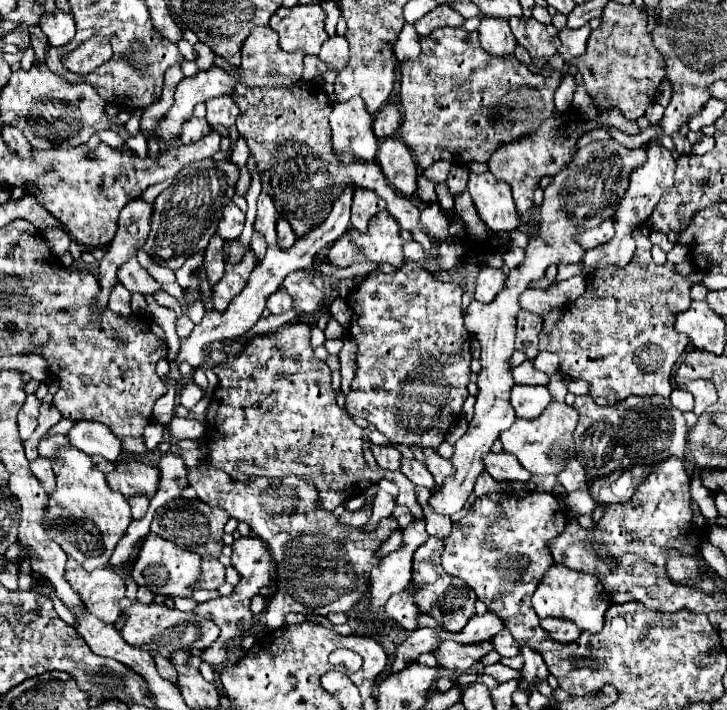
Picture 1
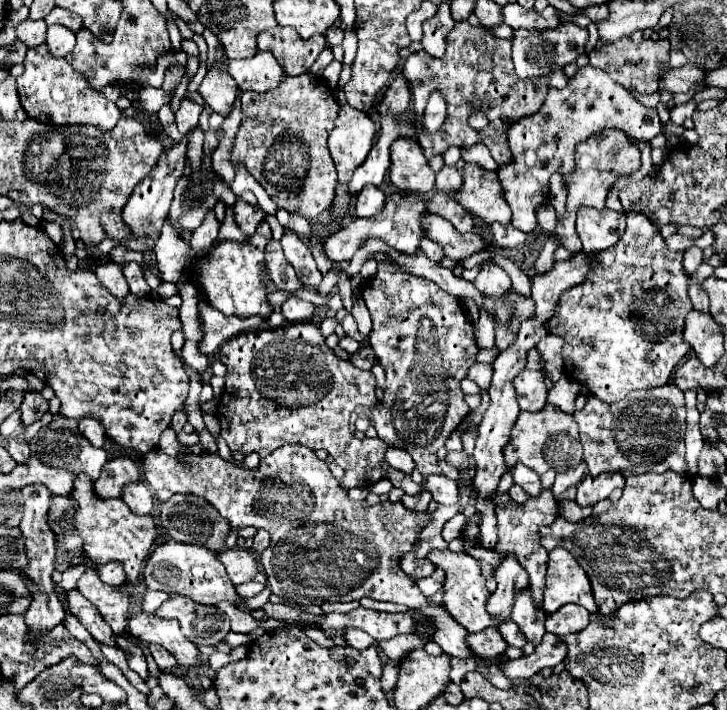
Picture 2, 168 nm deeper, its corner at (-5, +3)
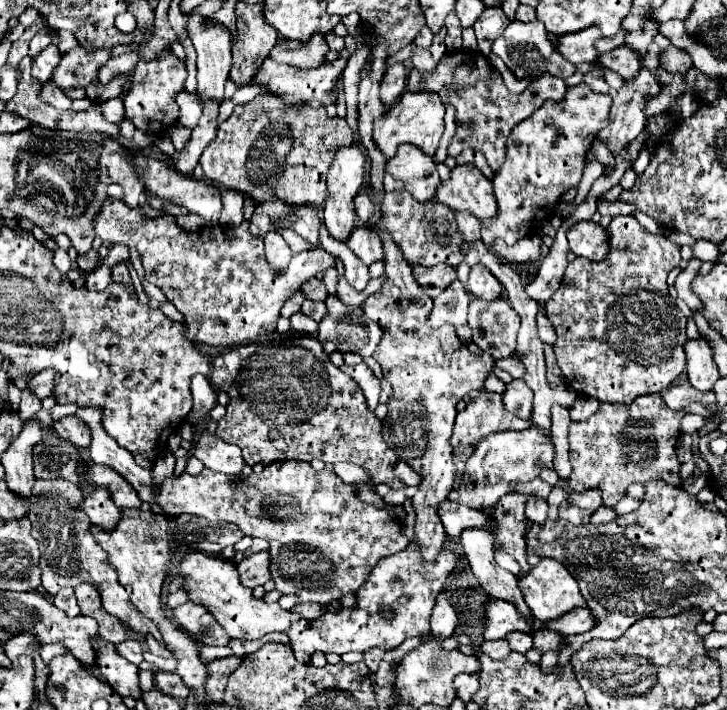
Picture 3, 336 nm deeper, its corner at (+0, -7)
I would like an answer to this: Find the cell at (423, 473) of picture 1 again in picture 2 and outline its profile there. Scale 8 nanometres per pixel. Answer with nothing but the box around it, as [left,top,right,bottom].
[422,476,458,506]

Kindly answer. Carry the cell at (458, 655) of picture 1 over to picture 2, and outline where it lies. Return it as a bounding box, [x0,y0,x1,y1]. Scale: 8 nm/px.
[466,628,508,660]

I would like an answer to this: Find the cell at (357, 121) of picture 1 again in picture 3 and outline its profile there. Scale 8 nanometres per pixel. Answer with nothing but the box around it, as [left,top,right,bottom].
[323,146,365,242]

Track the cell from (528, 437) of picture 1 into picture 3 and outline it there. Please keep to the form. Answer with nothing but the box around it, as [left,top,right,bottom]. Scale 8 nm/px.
[449,426,553,510]

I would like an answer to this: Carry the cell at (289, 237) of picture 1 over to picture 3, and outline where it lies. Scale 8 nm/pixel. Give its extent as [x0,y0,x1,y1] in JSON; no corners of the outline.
[301,278,329,302]

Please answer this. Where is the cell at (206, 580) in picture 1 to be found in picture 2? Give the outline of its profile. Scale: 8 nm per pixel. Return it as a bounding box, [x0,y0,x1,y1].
[218,548,258,584]

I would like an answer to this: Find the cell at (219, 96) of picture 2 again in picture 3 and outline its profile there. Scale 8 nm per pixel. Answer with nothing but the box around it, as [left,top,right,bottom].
[187,14,231,102]

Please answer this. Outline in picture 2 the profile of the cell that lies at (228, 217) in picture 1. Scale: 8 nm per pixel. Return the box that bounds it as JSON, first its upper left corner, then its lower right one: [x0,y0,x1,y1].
[234,200,264,236]

